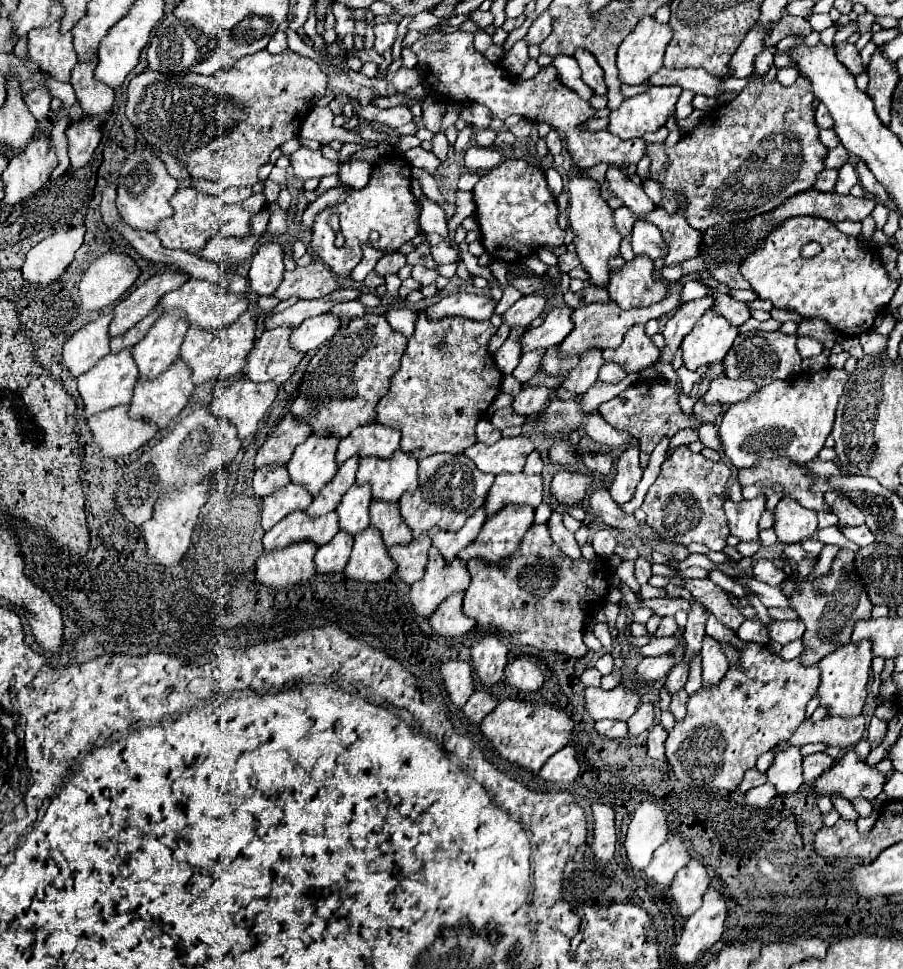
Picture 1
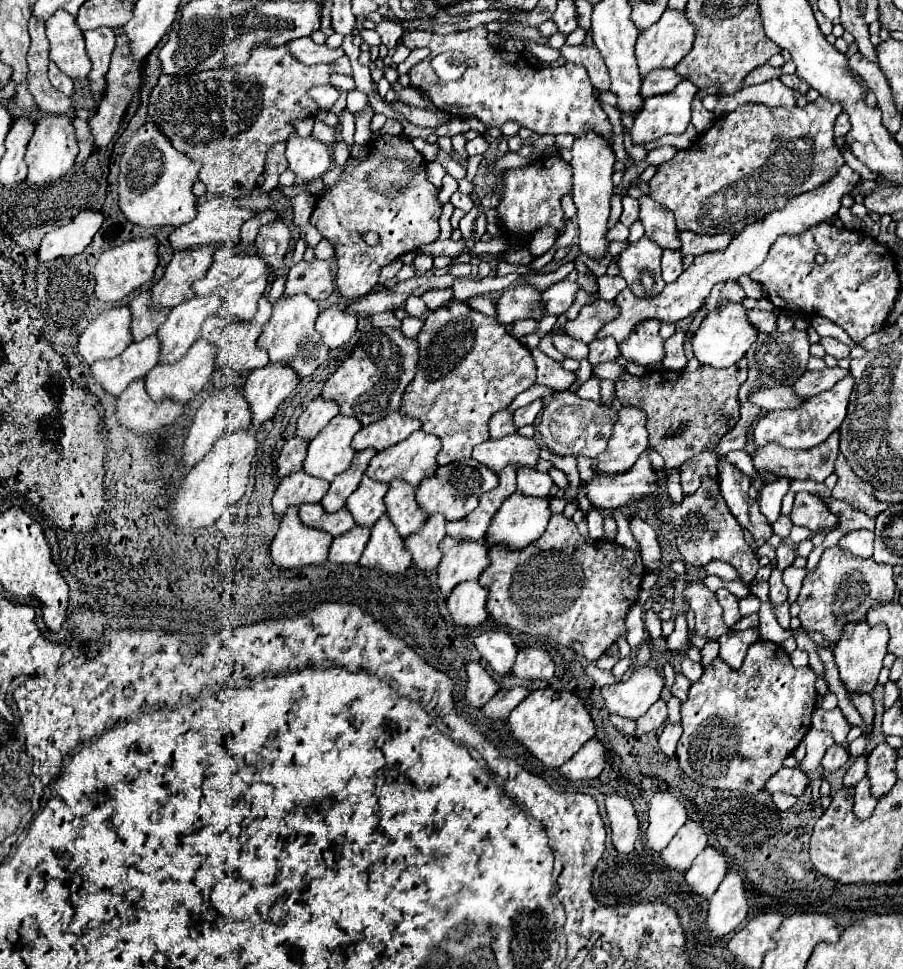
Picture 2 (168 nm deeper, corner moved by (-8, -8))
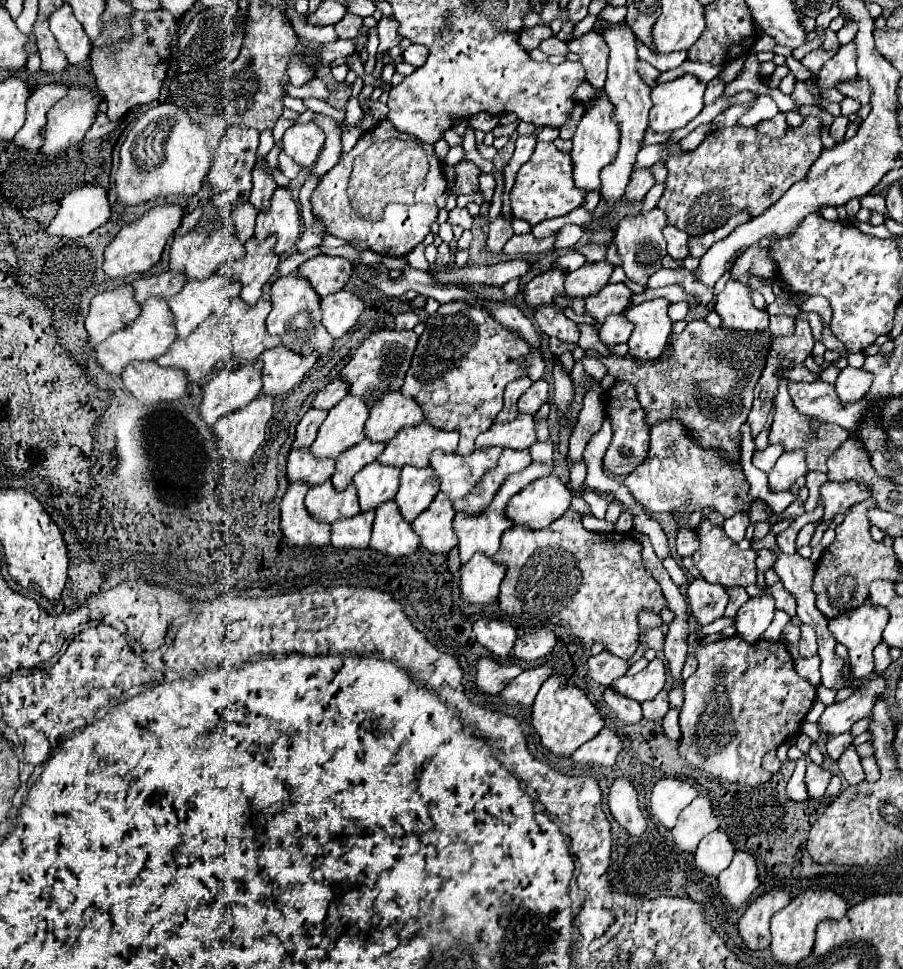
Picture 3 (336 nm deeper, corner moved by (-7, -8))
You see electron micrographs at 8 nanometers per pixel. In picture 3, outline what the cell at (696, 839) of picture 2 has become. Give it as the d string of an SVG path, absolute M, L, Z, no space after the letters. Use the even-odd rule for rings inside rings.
M698 795L680 815L678 821L672 829L676 847L682 851L690 851L694 853L694 849L698 847L700 839L718 829L718 819L712 811L712 803L708 797Z

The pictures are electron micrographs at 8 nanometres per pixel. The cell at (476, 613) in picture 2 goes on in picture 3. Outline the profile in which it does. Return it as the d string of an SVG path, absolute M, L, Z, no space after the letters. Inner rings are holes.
M476 553L472 555L470 561L462 565L460 573L462 573L460 589L464 601L474 605L484 605L484 603L494 603L498 599L500 581L506 575L506 565L496 563L484 553Z

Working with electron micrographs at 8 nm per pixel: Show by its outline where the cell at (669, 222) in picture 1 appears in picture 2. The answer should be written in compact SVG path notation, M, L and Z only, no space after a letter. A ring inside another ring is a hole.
M691 231L679 233L681 241L681 255L703 255L703 253L715 253L723 251L731 237L727 235L695 235Z

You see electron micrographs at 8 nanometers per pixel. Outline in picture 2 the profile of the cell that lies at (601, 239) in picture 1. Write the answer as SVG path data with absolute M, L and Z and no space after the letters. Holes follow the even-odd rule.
M587 133L581 139L575 139L573 143L573 201L577 205L577 225L579 225L579 249L591 259L603 259L609 249L609 213L611 213L611 195L613 195L613 165L615 165L615 153L609 143L603 141L603 137L595 133Z

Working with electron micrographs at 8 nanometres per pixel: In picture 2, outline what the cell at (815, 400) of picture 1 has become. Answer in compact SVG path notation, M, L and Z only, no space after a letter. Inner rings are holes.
M849 375L841 381L837 381L833 389L821 391L819 395L807 399L803 405L799 405L795 409L771 411L771 413L759 417L751 431L751 441L755 443L755 451L763 449L767 443L777 443L785 449L803 449L803 451L821 445L843 423L845 413L847 413L849 393L851 393L853 385L855 385L855 379Z

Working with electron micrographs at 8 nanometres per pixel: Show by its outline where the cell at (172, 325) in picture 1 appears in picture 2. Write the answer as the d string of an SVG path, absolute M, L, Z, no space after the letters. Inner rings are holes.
M207 295L207 297L193 297L185 301L185 305L177 305L171 309L167 321L159 327L157 337L161 343L161 365L171 365L179 361L187 349L199 339L201 323L217 311L221 305L219 297Z

